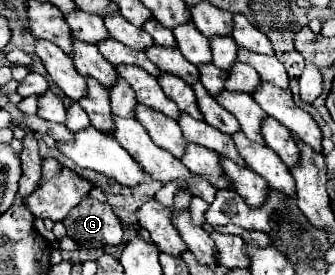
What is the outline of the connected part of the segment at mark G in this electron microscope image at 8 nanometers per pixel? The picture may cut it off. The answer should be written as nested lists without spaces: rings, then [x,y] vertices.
[[[85,197],[63,219],[67,235],[81,247],[97,249],[105,245],[119,245],[123,237],[121,223],[109,203],[101,203],[93,197]]]

